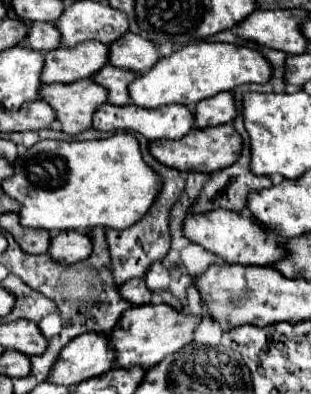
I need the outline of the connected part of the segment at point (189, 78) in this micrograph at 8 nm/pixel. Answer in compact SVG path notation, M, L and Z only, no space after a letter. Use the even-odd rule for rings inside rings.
M194 42L182 50L166 56L150 72L142 74L130 84L132 102L162 102L166 104L198 104L224 90L234 90L246 82L268 82L272 78L272 66L254 48L224 44L224 42Z

